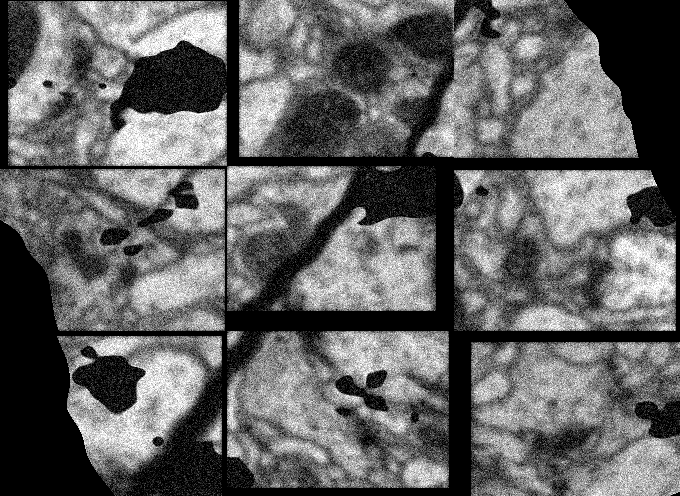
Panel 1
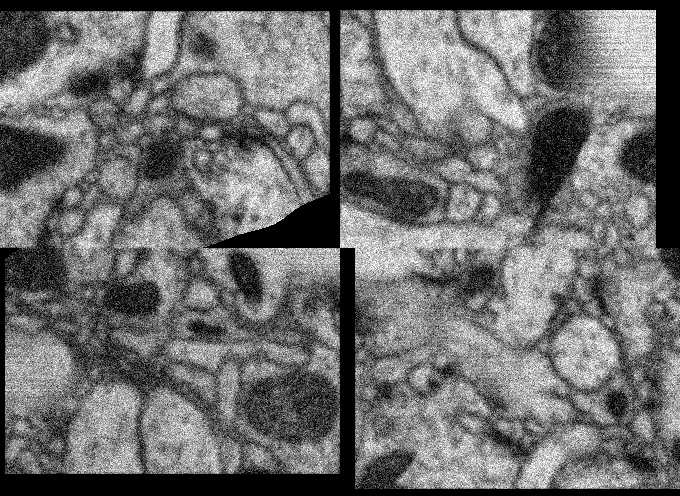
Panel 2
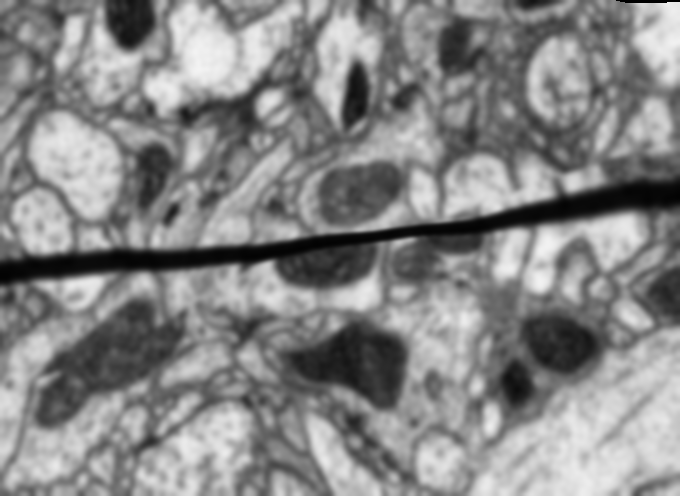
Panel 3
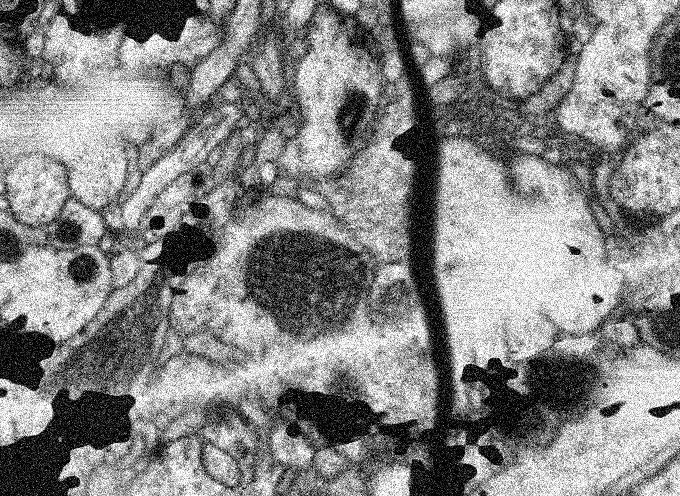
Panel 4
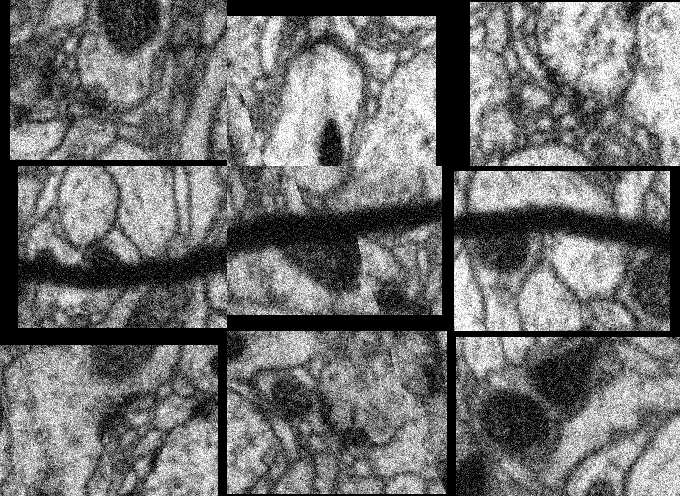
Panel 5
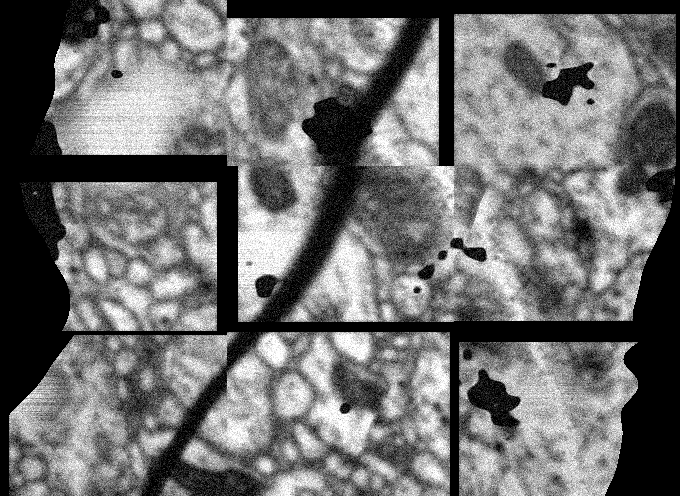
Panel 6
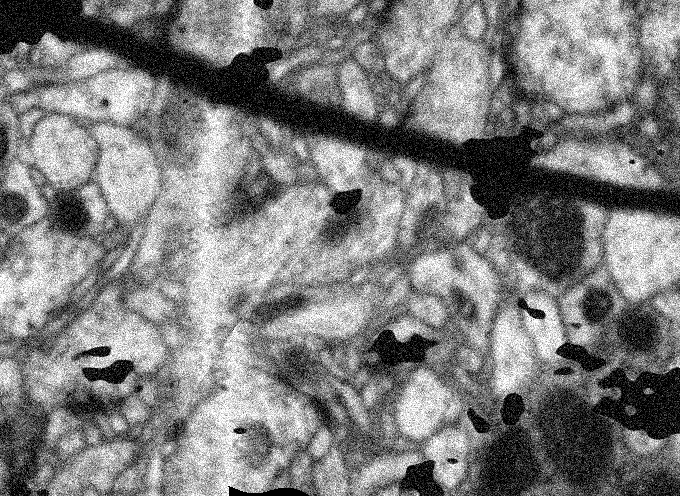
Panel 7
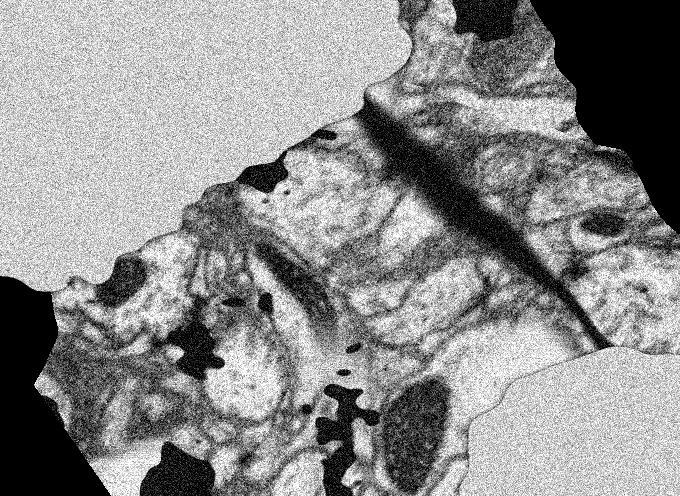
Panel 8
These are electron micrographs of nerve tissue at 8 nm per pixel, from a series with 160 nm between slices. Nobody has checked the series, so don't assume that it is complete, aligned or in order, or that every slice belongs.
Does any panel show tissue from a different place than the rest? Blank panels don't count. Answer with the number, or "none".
6

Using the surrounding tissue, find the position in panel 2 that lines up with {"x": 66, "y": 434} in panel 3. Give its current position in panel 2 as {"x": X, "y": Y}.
{"x": 320, "y": 96}

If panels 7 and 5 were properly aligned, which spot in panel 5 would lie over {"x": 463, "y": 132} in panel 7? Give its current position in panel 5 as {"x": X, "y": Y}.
{"x": 428, "y": 144}

